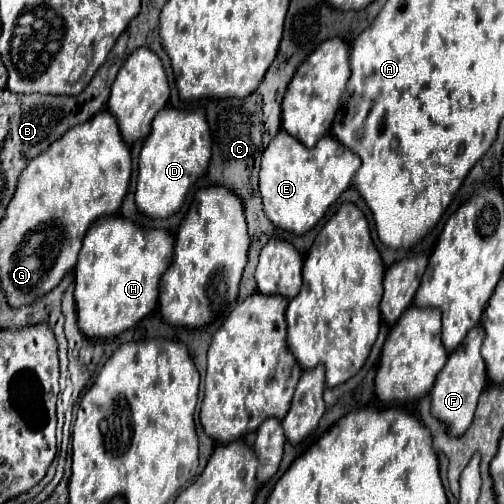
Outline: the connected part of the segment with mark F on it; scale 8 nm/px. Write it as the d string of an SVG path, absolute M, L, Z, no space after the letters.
M480 326L472 328L468 332L468 336L462 340L460 348L456 348L456 352L452 352L448 356L448 362L442 368L442 372L436 376L434 388L430 392L430 396L432 396L432 416L436 416L444 424L444 428L450 436L462 436L468 430L468 426L472 424L472 418L474 418L478 398L480 398L484 386L488 384L484 358L480 354L482 340L484 340L484 330Z

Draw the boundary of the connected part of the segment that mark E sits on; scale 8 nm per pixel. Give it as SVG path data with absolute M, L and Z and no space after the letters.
M280 130L262 156L260 196L264 212L274 226L292 234L306 234L350 186L358 168L360 158L334 136L324 136L314 148L306 148L294 136Z

